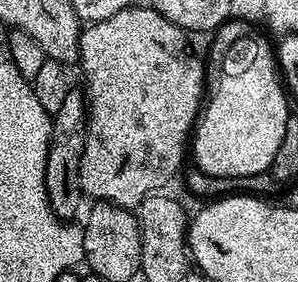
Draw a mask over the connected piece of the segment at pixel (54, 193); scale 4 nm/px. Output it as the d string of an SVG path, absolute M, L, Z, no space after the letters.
M71 88L63 100L59 112L52 114L53 127L49 137L49 151L47 152L47 168L45 169L45 183L47 184L47 200L55 212L55 216L62 220L73 220L77 209L81 206L83 191L81 189L81 161L85 147L85 128L87 125L87 99L80 89Z

